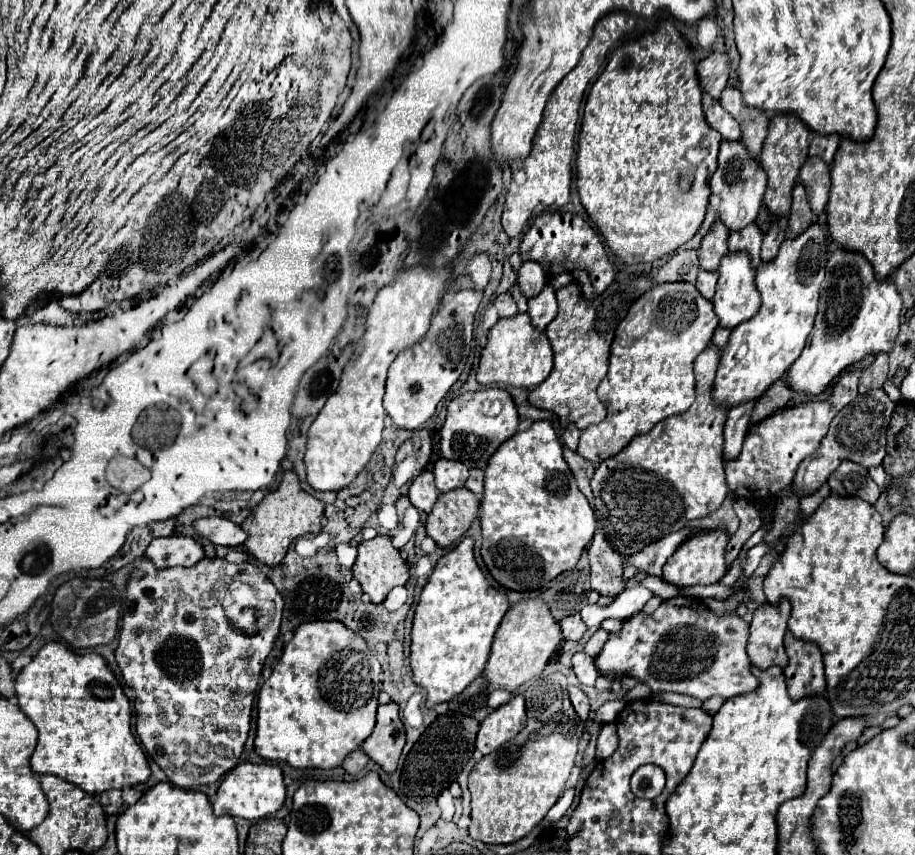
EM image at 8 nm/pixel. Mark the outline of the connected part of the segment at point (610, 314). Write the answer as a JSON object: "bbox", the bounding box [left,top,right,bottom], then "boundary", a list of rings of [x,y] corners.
{"bbox":[528,272,654,430],"boundary":[[[640,272],[624,282],[610,284],[600,296],[594,296],[592,300],[582,294],[578,282],[570,282],[568,286],[558,290],[558,316],[544,330],[548,340],[552,342],[554,368],[550,376],[530,392],[528,402],[536,408],[554,412],[562,424],[574,422],[578,430],[602,422],[606,418],[606,406],[602,404],[602,400],[598,400],[596,388],[608,372],[608,356],[614,332],[622,318],[628,314],[634,300],[652,290],[654,284],[654,274]]]}

